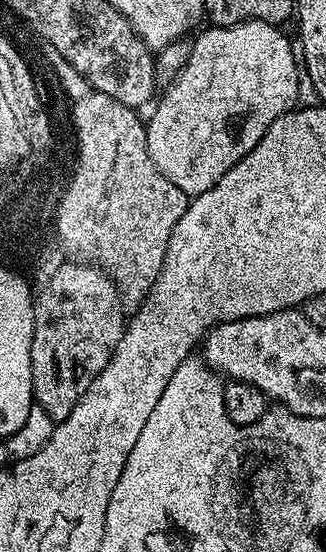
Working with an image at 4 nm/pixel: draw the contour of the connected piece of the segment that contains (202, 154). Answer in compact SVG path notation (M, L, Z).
M252 20L209 29L193 39L188 64L157 99L158 107L145 123L152 160L188 196L215 186L298 98L300 62L275 23Z

